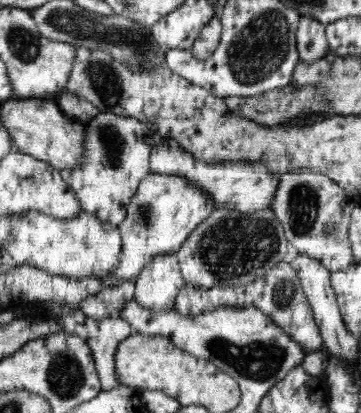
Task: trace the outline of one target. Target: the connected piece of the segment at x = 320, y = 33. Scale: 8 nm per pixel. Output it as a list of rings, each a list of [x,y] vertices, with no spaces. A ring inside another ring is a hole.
[[[300,16],[296,31],[296,48],[300,61],[313,63],[321,57],[329,56],[326,25],[312,17]]]

